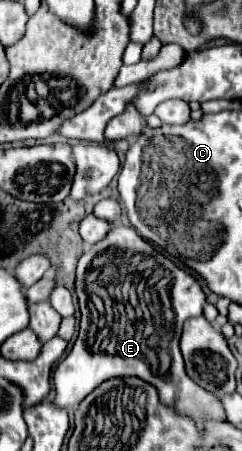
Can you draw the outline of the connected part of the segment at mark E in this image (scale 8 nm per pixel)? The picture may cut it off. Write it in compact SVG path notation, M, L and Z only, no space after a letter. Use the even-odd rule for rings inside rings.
M114 226L102 242L90 246L82 254L78 274L82 274L82 280L76 280L76 296L82 310L80 332L70 354L54 368L56 398L52 404L70 408L108 378L138 376L158 388L164 404L192 414L198 422L206 416L222 420L216 396L186 376L178 348L182 322L202 316L202 306L206 304L198 280L154 250L130 226Z

